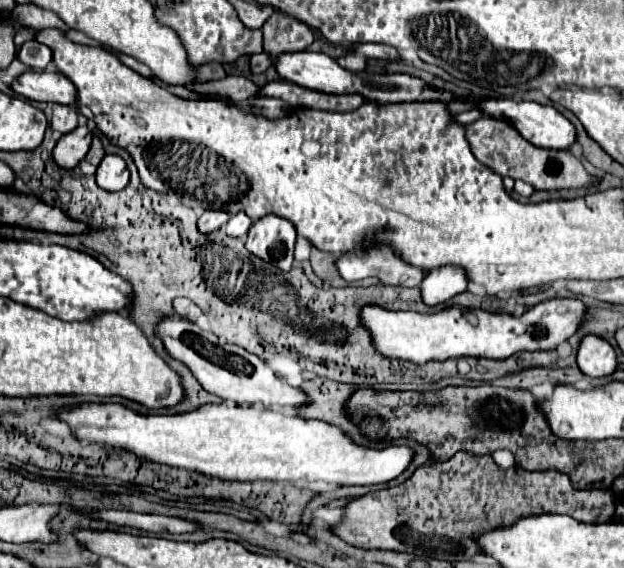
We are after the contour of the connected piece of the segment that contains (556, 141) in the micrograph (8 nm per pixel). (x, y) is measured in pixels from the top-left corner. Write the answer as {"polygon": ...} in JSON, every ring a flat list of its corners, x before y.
{"polygon":[[489,99,489,101,481,101,481,111,485,115,493,115,497,119,505,119,511,125,515,125,515,129,531,143,535,143,537,147,545,147,545,149,557,149,557,151,565,151,571,149,577,143,577,131,573,127,571,121,567,121,559,111,555,111,551,105,539,105,533,101,521,101,515,103,511,99]]}

